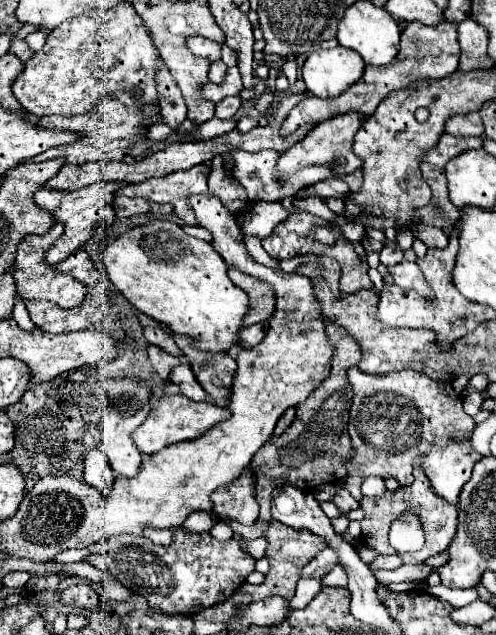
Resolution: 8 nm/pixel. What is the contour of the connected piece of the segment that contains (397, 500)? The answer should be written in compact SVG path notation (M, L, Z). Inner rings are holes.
M420 466L414 468L414 482L408 488L396 490L396 492L386 492L382 498L362 498L362 508L364 508L364 520L362 520L362 540L374 548L378 554L388 554L390 552L390 544L388 544L388 528L392 524L392 520L396 516L400 516L406 510L418 510L420 512L420 520L426 532L426 544L420 552L414 554L402 554L402 560L406 564L422 564L426 558L440 554L448 548L448 544L452 542L454 534L456 534L456 516L458 516L458 506L450 506L444 498L438 498L438 494L434 494L430 480L426 478L424 470Z

